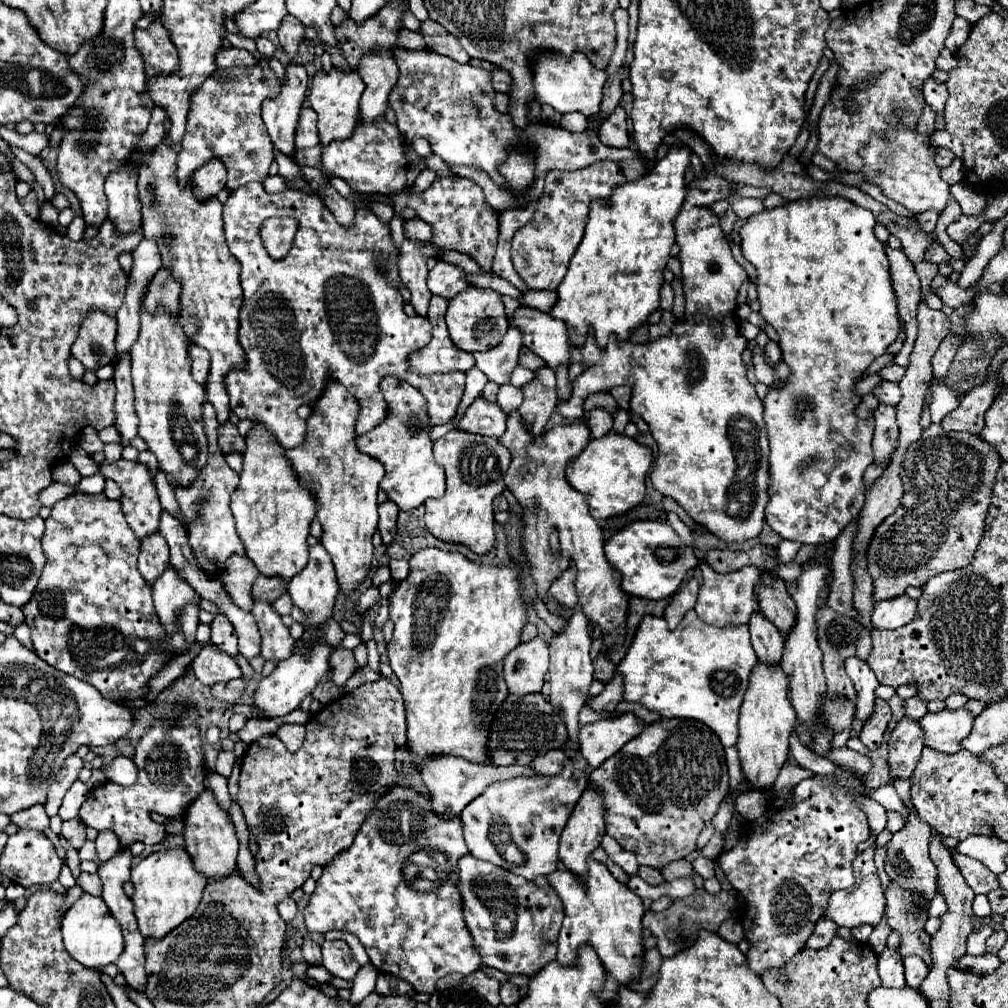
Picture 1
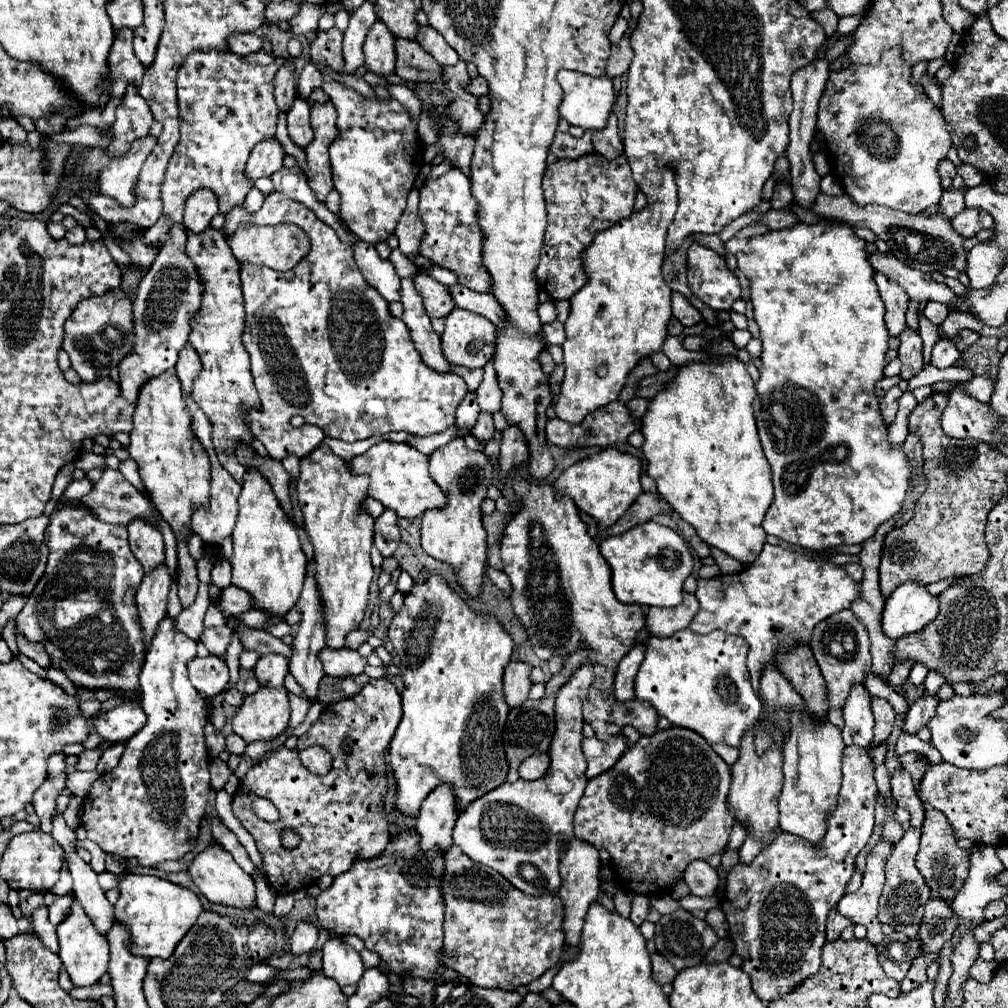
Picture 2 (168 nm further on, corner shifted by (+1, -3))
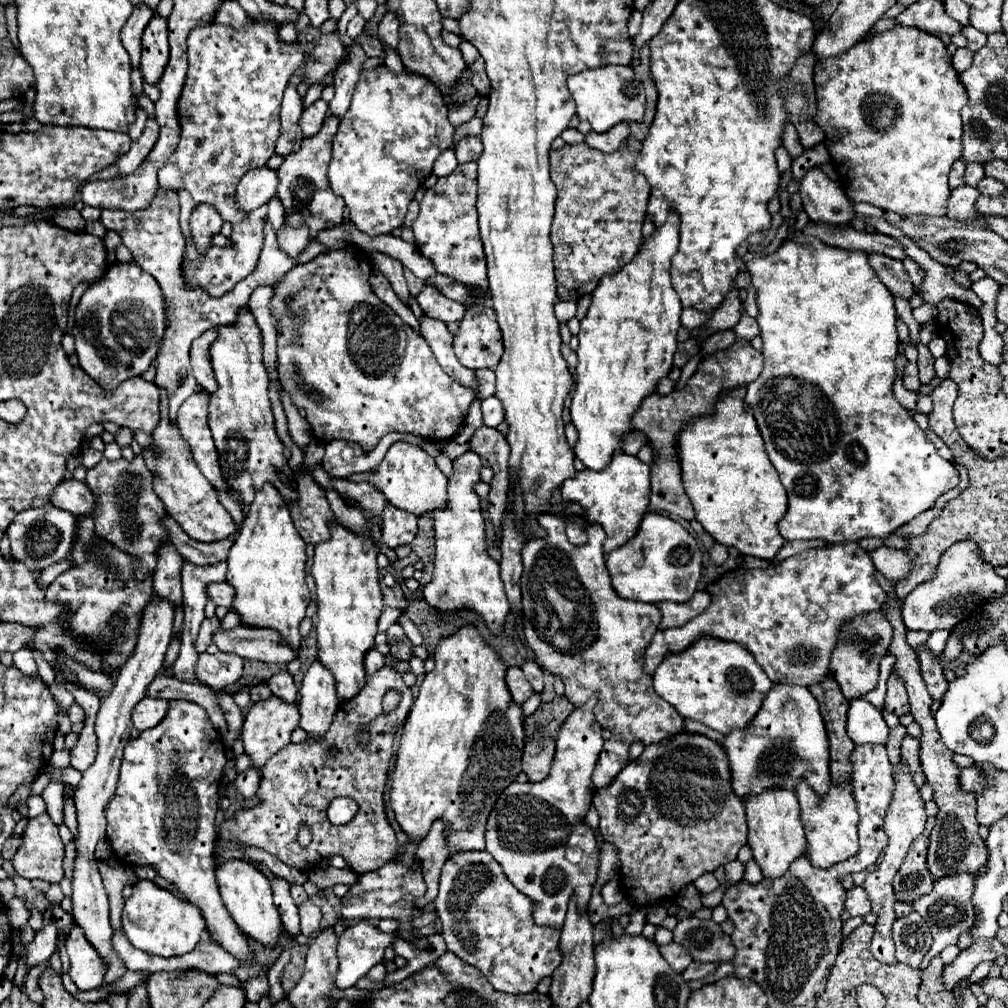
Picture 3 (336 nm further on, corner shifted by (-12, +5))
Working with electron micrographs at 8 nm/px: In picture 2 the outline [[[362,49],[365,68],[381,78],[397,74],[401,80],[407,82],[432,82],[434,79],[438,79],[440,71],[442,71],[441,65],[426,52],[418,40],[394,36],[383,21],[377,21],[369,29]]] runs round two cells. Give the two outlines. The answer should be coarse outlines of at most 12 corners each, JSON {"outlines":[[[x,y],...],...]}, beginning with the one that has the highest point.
{"outlines":[[[383,21],[369,29],[364,66],[381,78],[395,74],[394,34]],[[394,36],[395,74],[438,79],[441,65],[416,39]]]}

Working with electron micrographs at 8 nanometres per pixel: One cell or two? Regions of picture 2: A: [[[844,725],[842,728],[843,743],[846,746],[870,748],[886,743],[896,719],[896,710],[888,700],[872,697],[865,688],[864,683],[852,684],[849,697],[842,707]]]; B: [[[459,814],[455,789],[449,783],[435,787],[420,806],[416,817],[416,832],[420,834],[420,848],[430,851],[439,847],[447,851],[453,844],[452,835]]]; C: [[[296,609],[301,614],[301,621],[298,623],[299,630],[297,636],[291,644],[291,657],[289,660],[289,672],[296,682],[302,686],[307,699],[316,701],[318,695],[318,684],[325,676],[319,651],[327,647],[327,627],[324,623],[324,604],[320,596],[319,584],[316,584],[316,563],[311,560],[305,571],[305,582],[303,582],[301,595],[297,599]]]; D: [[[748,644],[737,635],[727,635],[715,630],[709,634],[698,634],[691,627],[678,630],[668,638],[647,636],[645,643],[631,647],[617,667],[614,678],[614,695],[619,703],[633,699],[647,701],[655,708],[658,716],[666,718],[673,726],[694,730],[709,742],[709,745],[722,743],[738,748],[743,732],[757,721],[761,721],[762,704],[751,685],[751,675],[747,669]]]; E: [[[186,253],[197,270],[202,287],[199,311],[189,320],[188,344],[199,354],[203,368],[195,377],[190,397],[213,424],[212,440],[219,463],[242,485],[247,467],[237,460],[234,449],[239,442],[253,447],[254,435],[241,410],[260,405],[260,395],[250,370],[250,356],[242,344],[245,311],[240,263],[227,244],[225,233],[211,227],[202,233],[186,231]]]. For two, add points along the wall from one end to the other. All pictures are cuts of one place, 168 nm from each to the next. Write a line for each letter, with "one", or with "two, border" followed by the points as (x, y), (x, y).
A: two, border (872, 697), (870, 700), (873, 714), (871, 745)
B: one
C: one
D: two, border (644, 643), (642, 660), (633, 681), (633, 695), (635, 698)
E: one

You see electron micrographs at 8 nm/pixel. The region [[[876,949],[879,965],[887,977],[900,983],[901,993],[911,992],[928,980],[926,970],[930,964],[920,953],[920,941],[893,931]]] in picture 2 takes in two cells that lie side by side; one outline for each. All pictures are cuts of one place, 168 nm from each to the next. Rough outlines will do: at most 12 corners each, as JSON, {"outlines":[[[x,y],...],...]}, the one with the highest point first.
{"outlines":[[[893,931],[876,945],[887,977],[904,980],[920,941]],[[925,954],[915,958],[900,983],[901,993],[911,992],[927,980],[930,964]]]}

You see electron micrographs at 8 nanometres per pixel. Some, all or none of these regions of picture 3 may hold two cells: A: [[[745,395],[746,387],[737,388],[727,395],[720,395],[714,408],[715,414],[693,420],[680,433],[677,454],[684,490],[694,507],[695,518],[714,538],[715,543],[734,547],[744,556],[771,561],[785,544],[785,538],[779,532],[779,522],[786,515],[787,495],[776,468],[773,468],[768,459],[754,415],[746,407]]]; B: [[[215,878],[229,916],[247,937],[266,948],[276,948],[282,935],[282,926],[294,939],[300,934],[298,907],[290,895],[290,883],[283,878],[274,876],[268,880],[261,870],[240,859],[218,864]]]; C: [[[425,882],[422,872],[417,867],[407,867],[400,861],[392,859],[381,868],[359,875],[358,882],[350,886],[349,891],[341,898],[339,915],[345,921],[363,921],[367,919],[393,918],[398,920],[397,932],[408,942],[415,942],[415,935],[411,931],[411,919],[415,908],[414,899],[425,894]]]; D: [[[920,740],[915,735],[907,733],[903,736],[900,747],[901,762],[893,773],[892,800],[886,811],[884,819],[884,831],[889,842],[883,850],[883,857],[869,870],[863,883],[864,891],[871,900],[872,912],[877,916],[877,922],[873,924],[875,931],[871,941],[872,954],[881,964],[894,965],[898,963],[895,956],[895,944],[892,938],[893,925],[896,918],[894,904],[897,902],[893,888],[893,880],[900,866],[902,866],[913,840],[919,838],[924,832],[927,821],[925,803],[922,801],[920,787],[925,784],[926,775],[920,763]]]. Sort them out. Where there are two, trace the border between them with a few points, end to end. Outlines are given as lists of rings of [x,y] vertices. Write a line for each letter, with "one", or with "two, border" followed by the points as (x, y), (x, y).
A: one
B: two, border (270, 879), (273, 904), (279, 914), (282, 925)
C: one
D: two, border (901, 759), (907, 766), (913, 782), (919, 787)

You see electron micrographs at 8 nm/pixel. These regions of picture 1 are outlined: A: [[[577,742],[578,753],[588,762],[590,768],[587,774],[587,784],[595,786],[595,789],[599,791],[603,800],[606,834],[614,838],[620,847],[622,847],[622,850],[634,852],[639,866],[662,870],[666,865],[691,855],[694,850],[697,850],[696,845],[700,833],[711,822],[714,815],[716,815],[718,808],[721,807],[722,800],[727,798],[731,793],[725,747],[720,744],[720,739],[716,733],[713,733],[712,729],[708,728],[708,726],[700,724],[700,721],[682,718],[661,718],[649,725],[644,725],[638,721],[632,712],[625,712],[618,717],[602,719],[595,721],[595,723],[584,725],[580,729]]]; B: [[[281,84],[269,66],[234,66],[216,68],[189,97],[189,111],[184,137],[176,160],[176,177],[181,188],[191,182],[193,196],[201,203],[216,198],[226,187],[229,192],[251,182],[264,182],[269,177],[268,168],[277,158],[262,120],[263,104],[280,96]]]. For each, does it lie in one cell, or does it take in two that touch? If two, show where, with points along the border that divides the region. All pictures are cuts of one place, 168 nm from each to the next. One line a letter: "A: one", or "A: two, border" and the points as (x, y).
A: two, border (645, 725), (636, 736), (628, 740), (598, 766), (590, 769)
B: two, border (190, 181), (191, 175), (200, 166), (210, 159), (217, 159), (224, 166), (225, 186)

